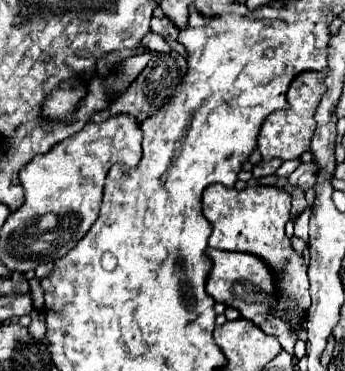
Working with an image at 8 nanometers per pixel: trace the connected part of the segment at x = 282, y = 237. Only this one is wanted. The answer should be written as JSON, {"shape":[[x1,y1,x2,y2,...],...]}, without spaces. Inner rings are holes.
{"shape":[[210,184,202,196,202,212,212,224,212,234,208,238,210,248,228,252,246,252,264,258,276,274,276,286,280,290,280,302,276,314,280,318,290,318,296,326,296,336,306,340,306,330,302,326,306,312,310,310,310,292,306,276,306,260,292,248,290,238,284,234,284,226,290,220,290,194,276,186,248,186,244,190,226,188,222,184]]}

